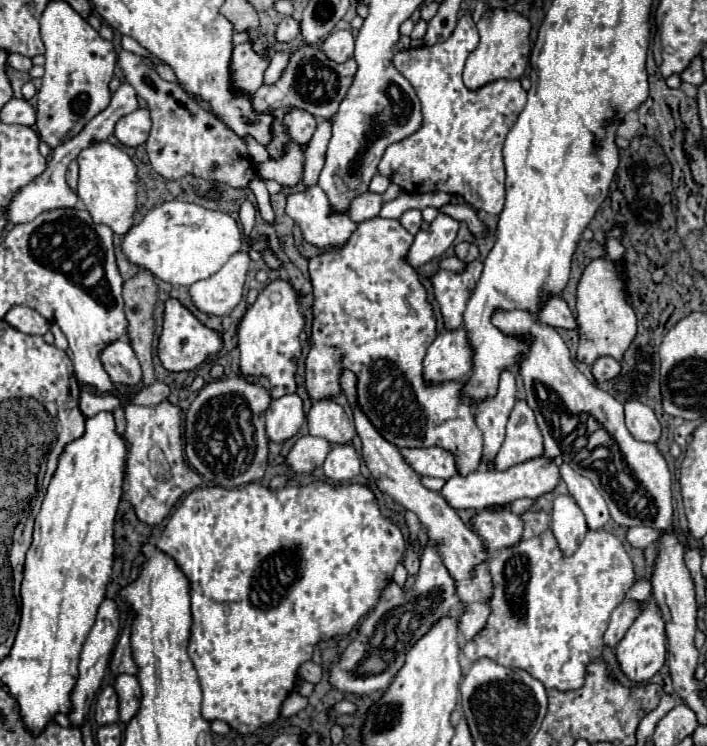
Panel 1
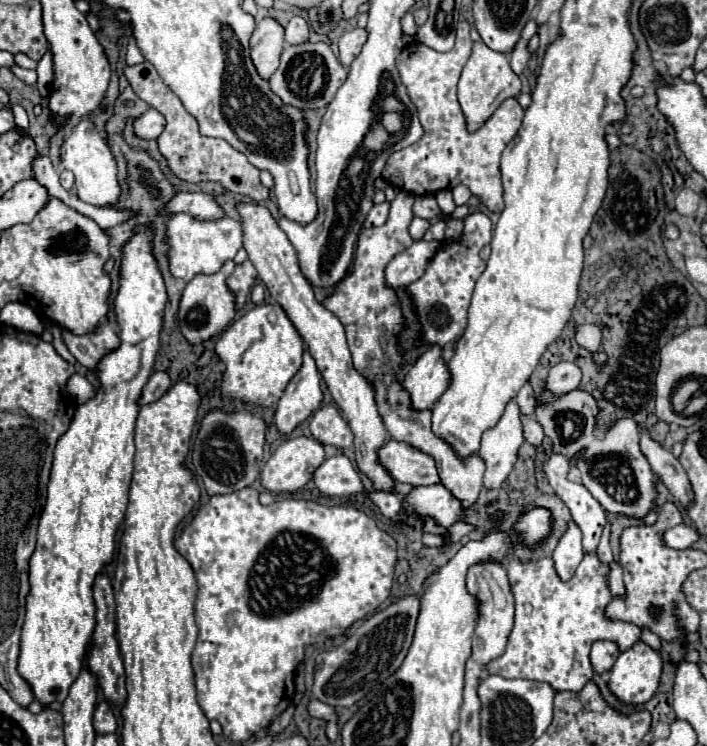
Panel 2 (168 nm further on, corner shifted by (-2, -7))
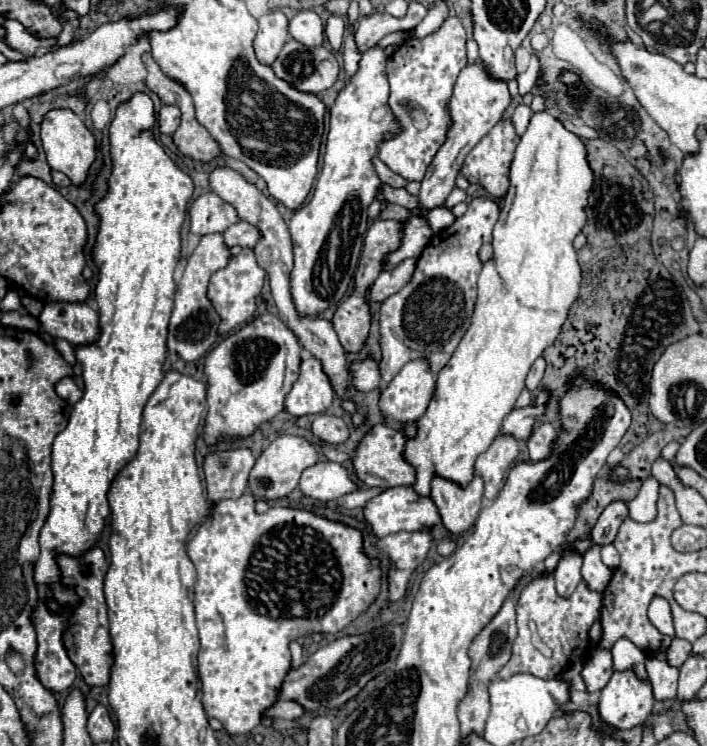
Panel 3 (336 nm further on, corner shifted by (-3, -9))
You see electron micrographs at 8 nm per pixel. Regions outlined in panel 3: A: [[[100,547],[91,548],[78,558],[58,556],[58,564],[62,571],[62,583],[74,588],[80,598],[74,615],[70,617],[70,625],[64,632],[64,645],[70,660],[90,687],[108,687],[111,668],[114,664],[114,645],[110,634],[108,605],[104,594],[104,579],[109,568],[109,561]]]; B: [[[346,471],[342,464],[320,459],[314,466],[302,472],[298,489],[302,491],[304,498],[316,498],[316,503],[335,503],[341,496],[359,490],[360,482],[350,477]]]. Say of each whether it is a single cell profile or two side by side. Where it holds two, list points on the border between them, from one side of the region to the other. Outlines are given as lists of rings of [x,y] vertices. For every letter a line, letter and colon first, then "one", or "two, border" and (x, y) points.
A: one
B: one

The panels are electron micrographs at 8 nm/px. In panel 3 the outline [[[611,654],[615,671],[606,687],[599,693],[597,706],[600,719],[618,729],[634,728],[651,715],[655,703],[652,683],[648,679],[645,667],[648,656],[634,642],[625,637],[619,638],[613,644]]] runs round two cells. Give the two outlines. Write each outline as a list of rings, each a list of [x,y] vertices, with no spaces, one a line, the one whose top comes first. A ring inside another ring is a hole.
[[[619,638],[611,649],[613,670],[623,671],[632,669],[638,678],[648,679],[645,662],[647,655],[641,648],[628,638]]]
[[[634,670],[614,671],[606,687],[600,691],[597,706],[600,719],[618,729],[639,726],[651,715],[654,708],[654,693],[649,679],[638,678]]]

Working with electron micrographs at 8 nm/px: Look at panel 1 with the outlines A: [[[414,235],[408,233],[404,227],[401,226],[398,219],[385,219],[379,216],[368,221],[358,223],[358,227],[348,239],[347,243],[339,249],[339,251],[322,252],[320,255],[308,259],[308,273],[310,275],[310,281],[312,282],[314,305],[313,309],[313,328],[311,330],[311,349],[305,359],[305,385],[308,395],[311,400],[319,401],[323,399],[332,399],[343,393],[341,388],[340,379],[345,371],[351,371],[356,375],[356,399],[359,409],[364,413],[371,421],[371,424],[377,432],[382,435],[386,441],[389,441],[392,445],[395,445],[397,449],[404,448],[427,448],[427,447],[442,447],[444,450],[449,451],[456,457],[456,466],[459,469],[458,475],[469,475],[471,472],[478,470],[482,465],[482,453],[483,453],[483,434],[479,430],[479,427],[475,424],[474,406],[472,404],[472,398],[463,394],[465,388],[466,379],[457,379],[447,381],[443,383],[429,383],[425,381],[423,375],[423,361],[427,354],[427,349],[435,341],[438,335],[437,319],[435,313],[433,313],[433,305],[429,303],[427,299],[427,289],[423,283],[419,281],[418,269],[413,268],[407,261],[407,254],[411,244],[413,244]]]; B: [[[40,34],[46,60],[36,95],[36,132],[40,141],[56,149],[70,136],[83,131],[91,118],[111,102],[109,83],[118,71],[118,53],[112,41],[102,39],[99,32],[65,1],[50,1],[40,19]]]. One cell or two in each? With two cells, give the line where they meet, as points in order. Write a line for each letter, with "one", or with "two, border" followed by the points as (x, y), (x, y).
A: one
B: one

